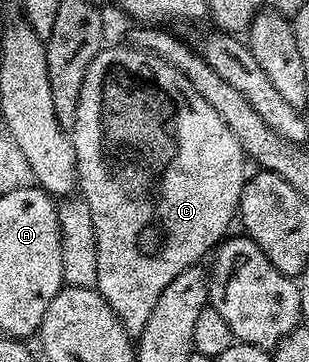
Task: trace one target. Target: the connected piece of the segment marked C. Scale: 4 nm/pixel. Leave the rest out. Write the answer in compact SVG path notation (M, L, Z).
M126 43L116 46L115 49L104 47L96 55L96 59L92 59L84 75L84 87L80 87L80 107L76 107L72 140L76 147L80 197L91 212L92 227L95 228L96 279L98 280L96 288L99 295L108 303L108 307L112 307L120 323L130 332L131 338L137 339L148 323L148 315L152 315L152 307L156 307L156 299L164 295L164 287L168 287L168 283L172 283L176 275L180 275L191 265L199 264L203 260L201 257L206 252L207 256L217 249L231 232L230 224L233 221L235 224L238 200L241 199L242 189L248 180L248 172L246 173L248 158L240 147L236 135L228 131L228 123L224 123L224 119L216 115L213 107L201 97L200 91L196 91L196 87L192 87L192 83L188 83L188 79L184 79L184 75L176 71L176 67L164 63L164 59L156 55L140 51Z

